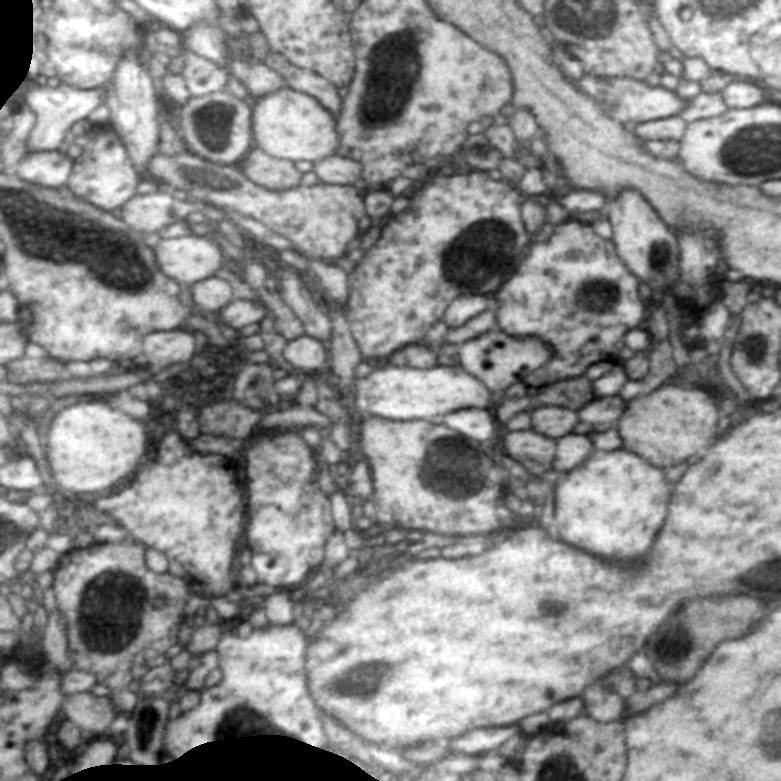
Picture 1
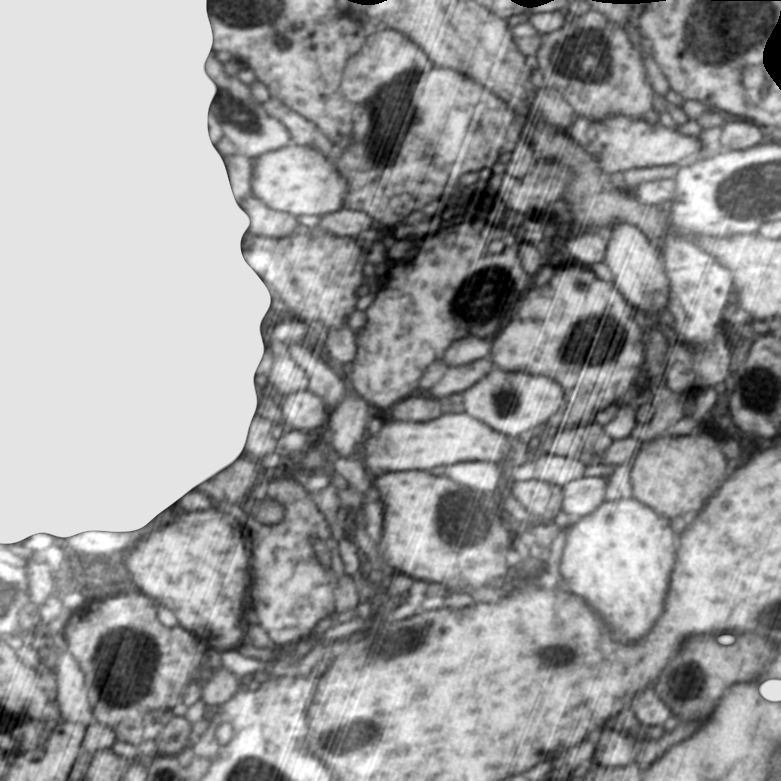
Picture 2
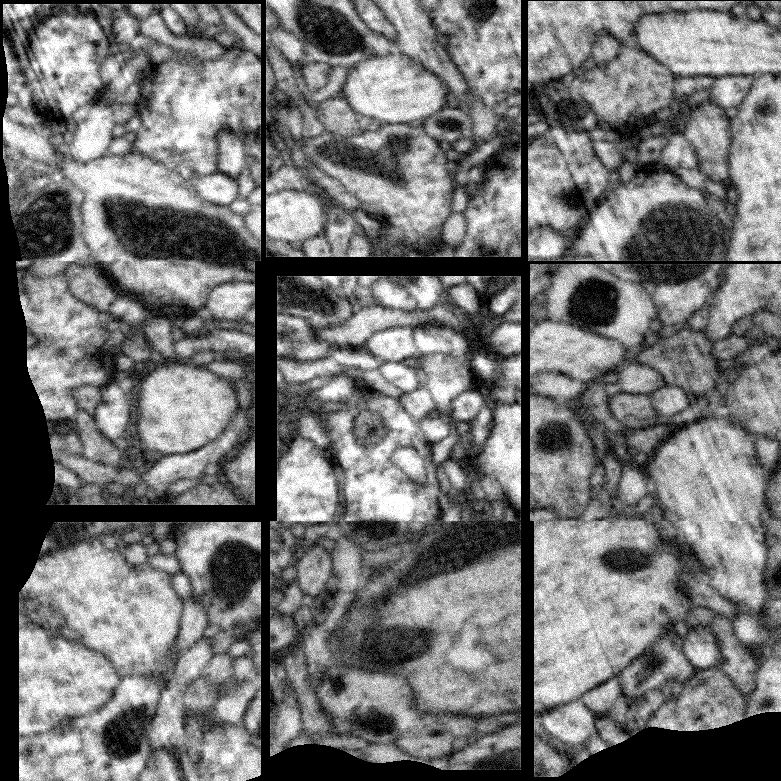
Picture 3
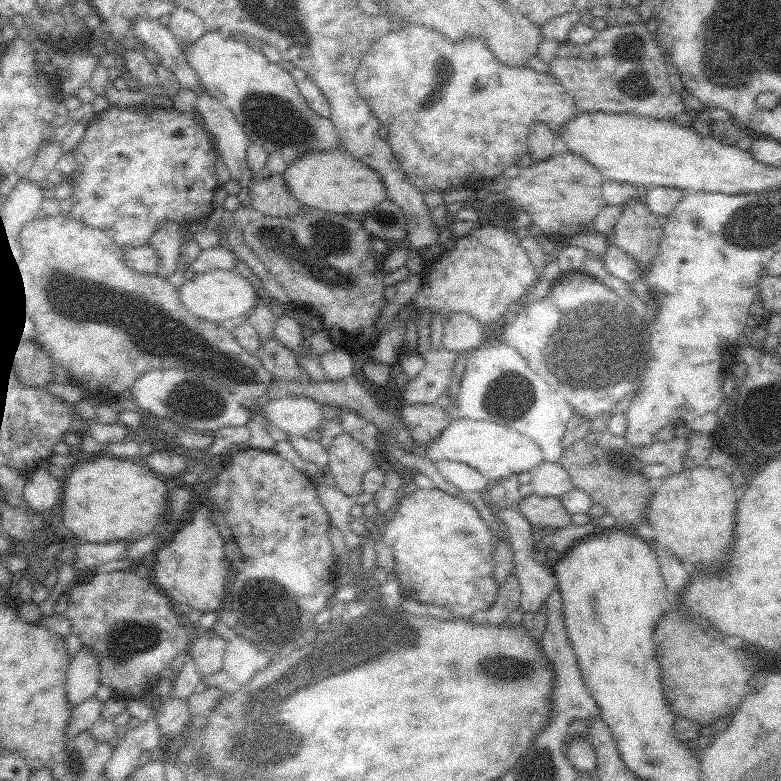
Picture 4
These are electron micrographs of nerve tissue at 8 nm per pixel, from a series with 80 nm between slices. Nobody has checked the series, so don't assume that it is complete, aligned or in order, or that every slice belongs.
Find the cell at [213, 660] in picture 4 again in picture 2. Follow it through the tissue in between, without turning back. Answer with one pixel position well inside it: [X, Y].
[224, 685]

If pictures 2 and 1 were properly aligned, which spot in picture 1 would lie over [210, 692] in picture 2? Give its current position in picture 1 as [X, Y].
[201, 635]

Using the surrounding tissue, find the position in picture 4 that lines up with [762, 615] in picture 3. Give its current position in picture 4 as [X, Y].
[647, 733]

